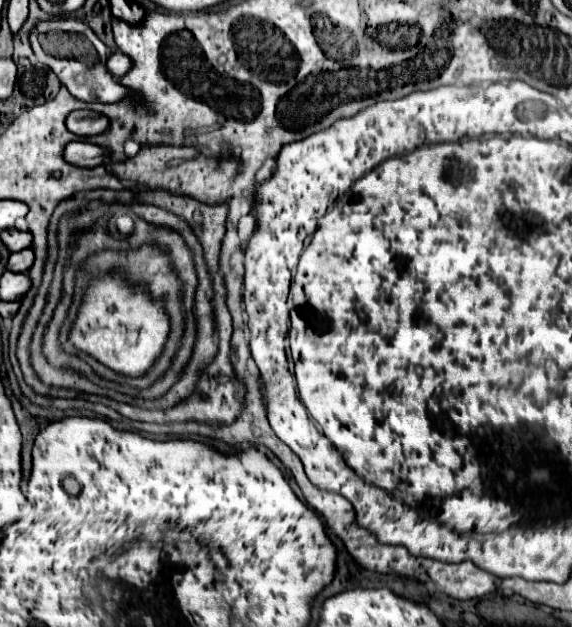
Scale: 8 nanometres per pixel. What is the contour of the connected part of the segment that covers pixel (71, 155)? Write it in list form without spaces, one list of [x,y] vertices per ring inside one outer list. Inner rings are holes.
[[[73,140],[63,150],[63,160],[81,168],[99,166],[103,162],[103,156],[105,156],[105,148],[95,146],[87,140]]]

